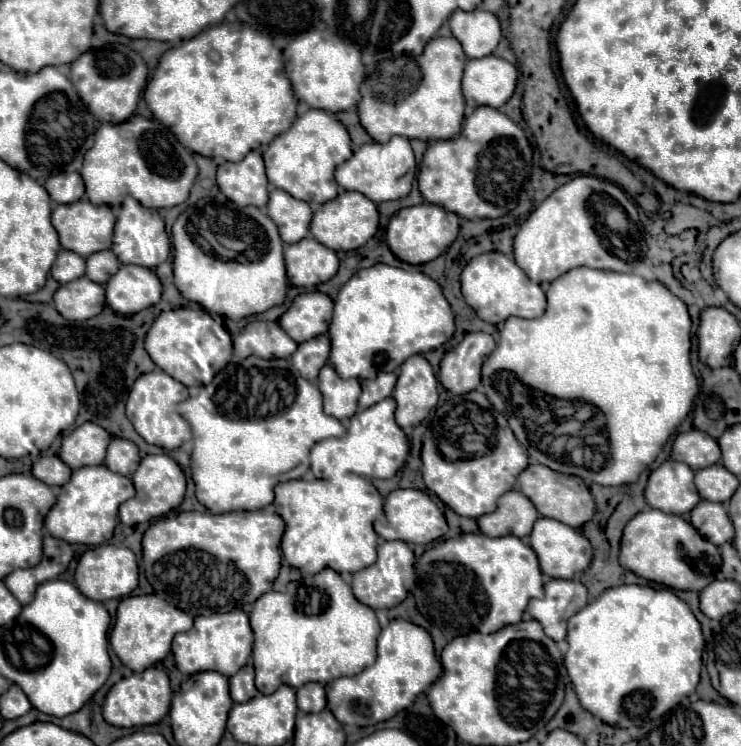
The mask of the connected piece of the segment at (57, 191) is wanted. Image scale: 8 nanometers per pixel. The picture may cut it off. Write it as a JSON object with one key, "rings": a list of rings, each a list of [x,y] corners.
{"rings":[[[61,172],[61,174],[49,176],[45,182],[45,190],[59,204],[71,204],[75,200],[81,200],[85,194],[83,180],[77,172]]]}

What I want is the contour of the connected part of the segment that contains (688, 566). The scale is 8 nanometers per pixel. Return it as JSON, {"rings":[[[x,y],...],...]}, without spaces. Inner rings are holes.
{"rings":[[[661,510],[639,512],[623,530],[619,564],[637,576],[659,582],[673,590],[703,590],[721,570],[721,554],[715,544],[699,536],[681,516]]]}

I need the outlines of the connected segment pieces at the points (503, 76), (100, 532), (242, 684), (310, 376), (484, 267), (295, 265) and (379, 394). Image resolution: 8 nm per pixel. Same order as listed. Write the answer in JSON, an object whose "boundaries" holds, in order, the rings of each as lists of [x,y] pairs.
{"boundaries":[[[[497,56],[469,60],[463,72],[461,90],[467,106],[501,108],[513,94],[517,84],[517,68]]],[[[87,466],[87,468],[73,470],[71,480],[61,488],[61,496],[57,496],[57,504],[53,504],[53,508],[45,516],[45,528],[49,534],[53,534],[55,538],[61,538],[61,540],[67,540],[69,544],[95,546],[95,544],[109,542],[113,536],[115,524],[117,524],[117,508],[121,502],[129,500],[131,496],[135,496],[131,478],[111,472],[107,466]]],[[[247,664],[235,676],[229,678],[233,702],[247,702],[247,700],[251,700],[251,696],[257,694],[257,688],[253,684],[253,676],[255,676],[253,666]]],[[[321,334],[321,336],[315,336],[315,338],[299,344],[295,354],[291,356],[291,362],[295,364],[295,368],[299,368],[299,372],[305,380],[315,382],[319,370],[327,364],[329,350],[331,350],[329,336]]],[[[487,252],[469,260],[461,272],[461,294],[477,316],[489,324],[501,324],[509,316],[539,318],[545,312],[545,294],[539,284],[531,282],[527,274],[505,254]]],[[[313,236],[285,246],[285,266],[291,286],[317,286],[337,274],[339,258]]],[[[383,374],[377,376],[375,380],[361,380],[361,396],[359,396],[359,408],[369,408],[371,404],[377,404],[379,400],[391,396],[395,388],[395,374]]]]}

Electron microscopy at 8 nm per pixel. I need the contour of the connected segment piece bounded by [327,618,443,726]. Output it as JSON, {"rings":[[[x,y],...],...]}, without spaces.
{"rings":[[[397,618],[381,630],[377,640],[377,662],[373,666],[365,668],[359,676],[339,678],[327,684],[327,708],[341,724],[373,726],[409,708],[413,700],[431,686],[431,680],[435,680],[439,672],[443,672],[443,668],[439,668],[439,660],[435,658],[429,632]]]}

